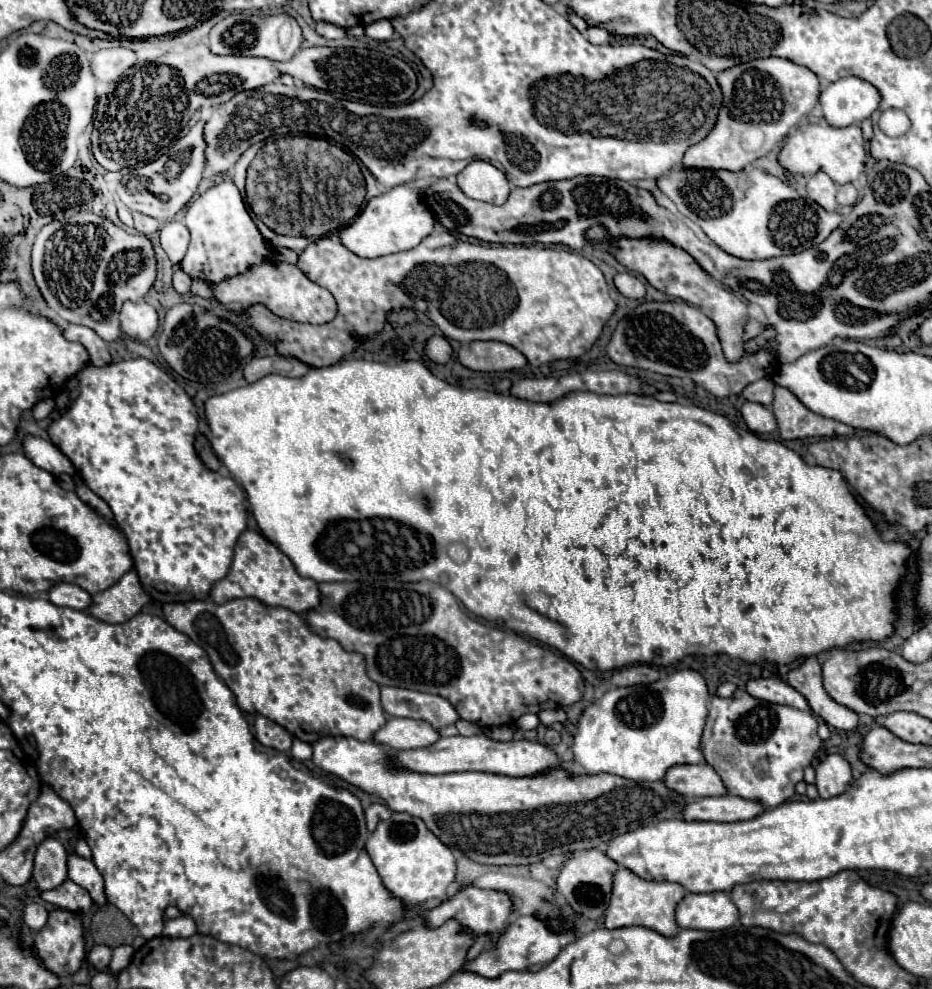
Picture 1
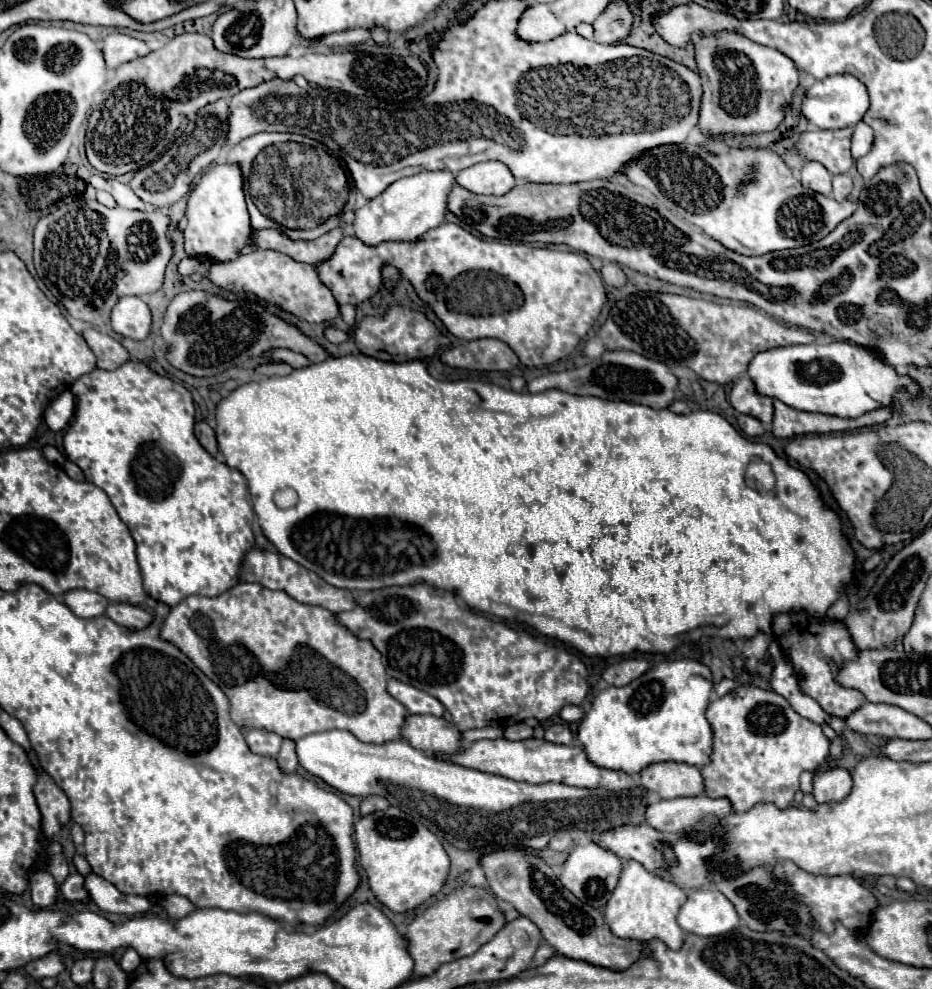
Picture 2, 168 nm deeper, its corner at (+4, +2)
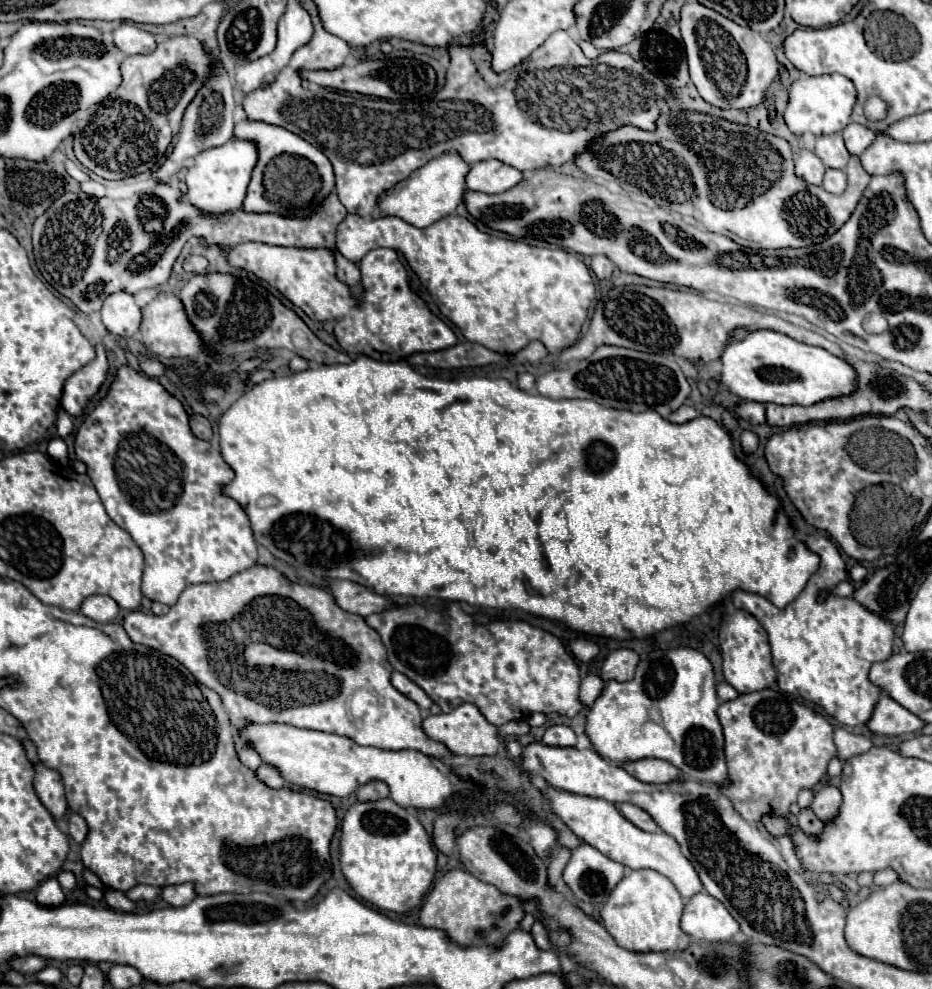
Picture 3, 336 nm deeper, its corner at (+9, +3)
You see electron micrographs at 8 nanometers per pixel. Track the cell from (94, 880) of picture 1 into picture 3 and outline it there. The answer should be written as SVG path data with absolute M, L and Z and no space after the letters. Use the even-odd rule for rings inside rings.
M102 888L104 890L104 902L120 912L132 912L134 910L134 902L120 890L112 890L112 888Z

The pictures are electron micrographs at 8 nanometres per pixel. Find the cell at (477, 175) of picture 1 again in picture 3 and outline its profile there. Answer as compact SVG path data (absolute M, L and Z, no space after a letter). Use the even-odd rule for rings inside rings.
M484 160L470 166L470 172L466 174L466 188L484 194L500 194L516 186L520 180L520 170L498 160Z

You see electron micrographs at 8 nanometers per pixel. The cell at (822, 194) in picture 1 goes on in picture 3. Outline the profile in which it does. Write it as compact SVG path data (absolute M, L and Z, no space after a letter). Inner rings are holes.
M802 150L798 154L798 160L796 160L796 176L798 178L806 180L808 184L820 186L824 180L824 170L826 170L826 166L812 150Z

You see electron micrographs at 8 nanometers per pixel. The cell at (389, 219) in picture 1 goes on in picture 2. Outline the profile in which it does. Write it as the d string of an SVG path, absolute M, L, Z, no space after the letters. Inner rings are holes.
M421 171L391 183L379 197L355 211L355 235L367 241L367 245L377 245L379 241L417 241L423 233L443 223L453 185L455 173L451 171Z

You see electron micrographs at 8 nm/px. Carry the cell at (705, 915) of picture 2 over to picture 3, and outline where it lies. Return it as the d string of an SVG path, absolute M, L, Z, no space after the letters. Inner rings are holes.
M698 892L686 902L680 928L696 942L730 942L740 932L726 906L708 892Z

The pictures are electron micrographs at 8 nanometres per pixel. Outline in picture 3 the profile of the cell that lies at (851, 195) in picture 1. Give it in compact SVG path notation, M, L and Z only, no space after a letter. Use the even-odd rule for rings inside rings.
M828 168L826 174L824 174L824 182L822 182L822 188L830 194L842 194L844 188L846 188L846 174L842 170L834 170L834 168Z

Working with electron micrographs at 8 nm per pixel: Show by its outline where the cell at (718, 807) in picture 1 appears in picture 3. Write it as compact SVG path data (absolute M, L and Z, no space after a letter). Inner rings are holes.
M618 804L618 810L622 812L622 816L626 816L634 826L646 830L646 832L660 832L658 824L652 820L652 816L648 812L644 812L642 808L634 806L634 804Z

